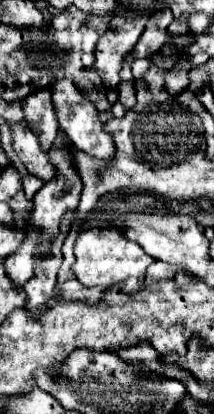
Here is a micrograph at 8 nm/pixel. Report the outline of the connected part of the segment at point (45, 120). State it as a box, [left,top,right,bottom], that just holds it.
[21,90,59,150]

